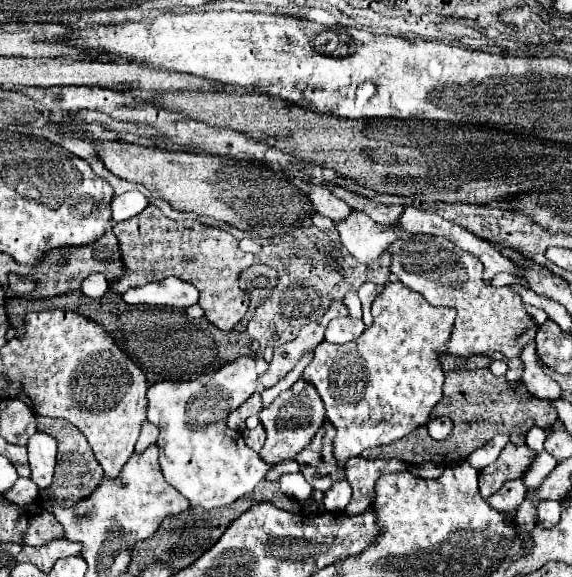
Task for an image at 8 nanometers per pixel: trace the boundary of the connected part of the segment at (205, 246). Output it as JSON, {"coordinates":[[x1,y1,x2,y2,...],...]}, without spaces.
{"coordinates":[[147,205,139,215,127,221,113,223,113,233,119,239,127,269,121,281,109,285,113,291,125,293,131,287,161,281,165,277,179,277,199,289,199,305,217,329,233,329,247,313,249,295,239,289,237,277,243,269,255,263,255,255,243,253,233,235,199,221,171,221,155,205]]}

